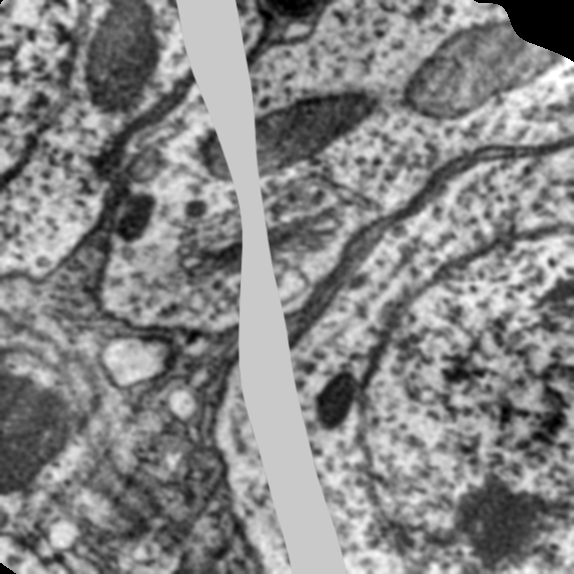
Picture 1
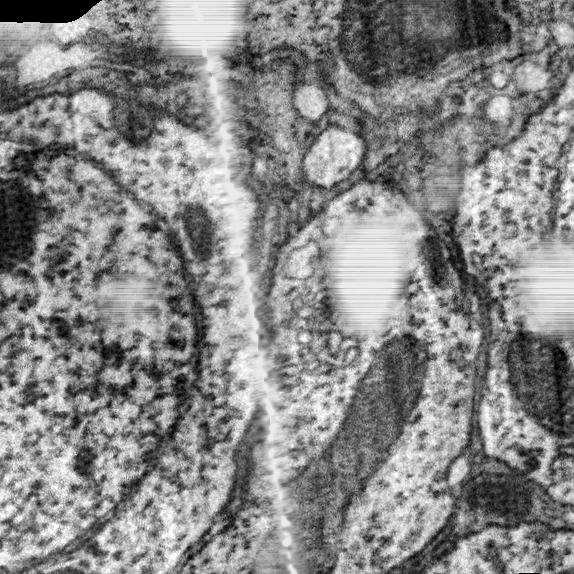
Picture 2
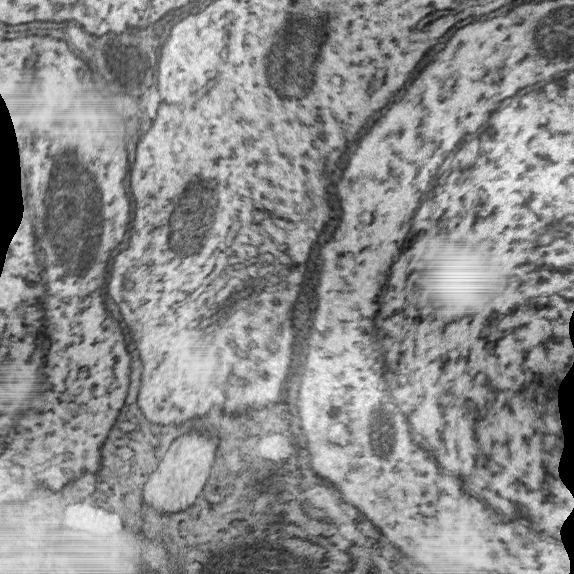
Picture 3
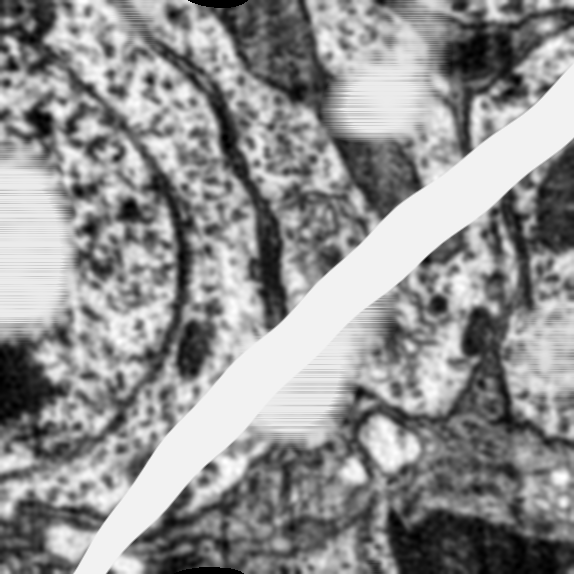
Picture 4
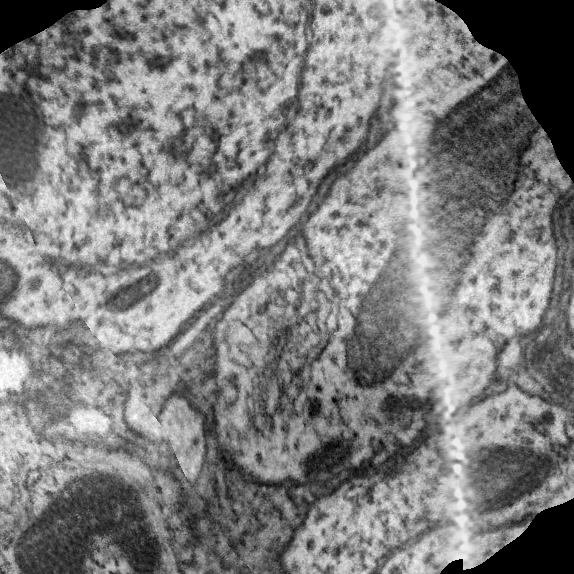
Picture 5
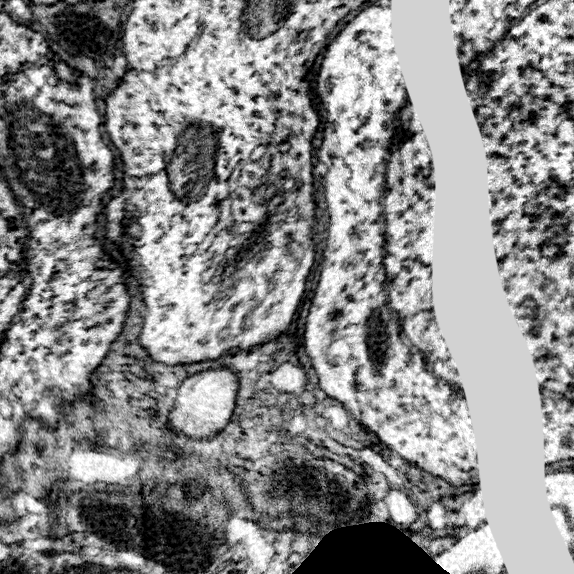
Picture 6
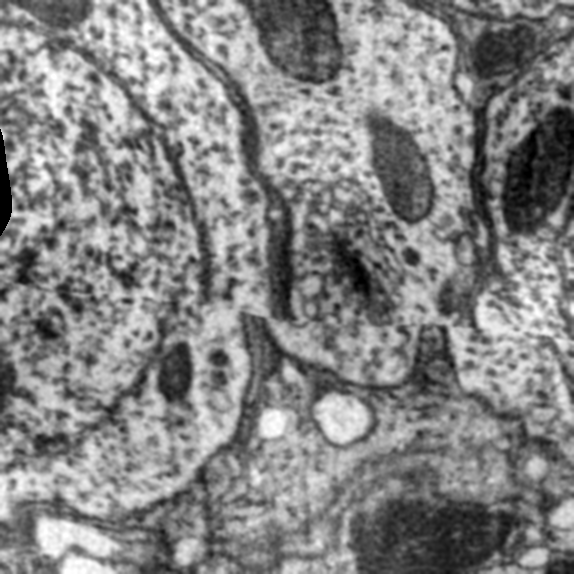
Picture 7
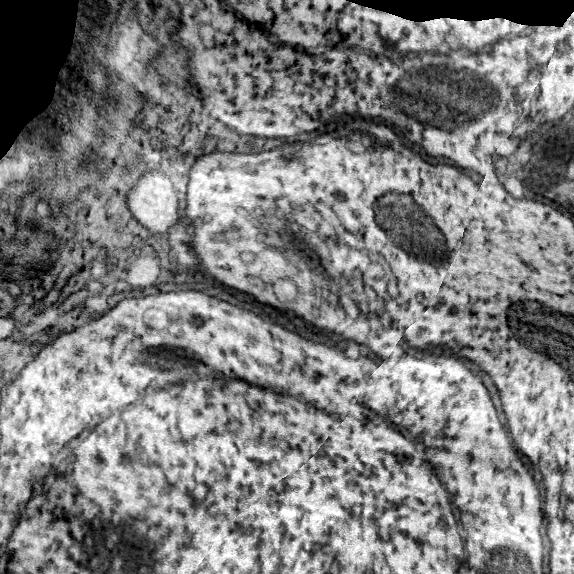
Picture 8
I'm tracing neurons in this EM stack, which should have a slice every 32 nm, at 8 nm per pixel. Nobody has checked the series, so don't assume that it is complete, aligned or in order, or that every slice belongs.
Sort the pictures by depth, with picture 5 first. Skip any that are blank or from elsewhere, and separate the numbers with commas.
5, 2, 4, 1, 7, 8, 6, 3

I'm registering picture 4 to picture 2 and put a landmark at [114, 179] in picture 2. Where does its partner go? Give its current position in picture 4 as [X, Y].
[120, 411]

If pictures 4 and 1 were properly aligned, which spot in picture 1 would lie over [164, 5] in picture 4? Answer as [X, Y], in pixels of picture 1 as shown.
[561, 111]

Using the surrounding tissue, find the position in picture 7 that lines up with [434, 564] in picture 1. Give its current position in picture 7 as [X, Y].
[8, 444]

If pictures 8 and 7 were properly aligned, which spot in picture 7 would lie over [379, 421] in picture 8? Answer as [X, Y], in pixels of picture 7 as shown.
[178, 181]

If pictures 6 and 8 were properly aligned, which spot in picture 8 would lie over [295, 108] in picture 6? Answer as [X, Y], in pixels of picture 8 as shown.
[433, 325]

